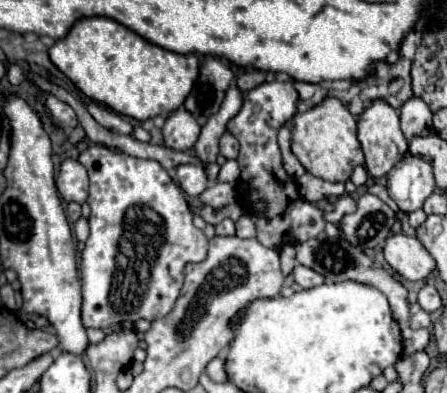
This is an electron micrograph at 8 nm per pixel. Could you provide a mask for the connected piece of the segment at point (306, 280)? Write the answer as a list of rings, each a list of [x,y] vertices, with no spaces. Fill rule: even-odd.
[[[295,265],[295,271],[293,271],[293,281],[297,285],[301,285],[303,289],[309,289],[309,287],[315,287],[315,285],[321,285],[325,279],[315,273],[313,269],[309,267],[303,267],[303,265]]]

